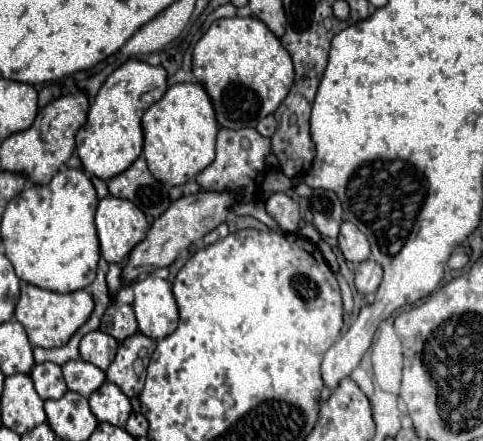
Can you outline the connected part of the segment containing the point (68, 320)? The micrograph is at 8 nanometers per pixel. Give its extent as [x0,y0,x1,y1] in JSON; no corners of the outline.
[16,283,94,347]

